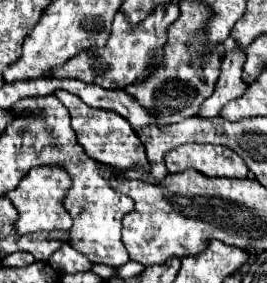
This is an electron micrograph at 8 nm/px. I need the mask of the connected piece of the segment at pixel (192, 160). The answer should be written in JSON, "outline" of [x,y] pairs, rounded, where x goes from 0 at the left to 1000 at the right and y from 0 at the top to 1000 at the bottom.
{"outline":[[[678,512],[618,555],[633,611],[678,611],[693,597],[730,597],[775,625],[850,625],[918,633],[933,597],[918,569],[858,519],[783,519],[783,512]]]}

